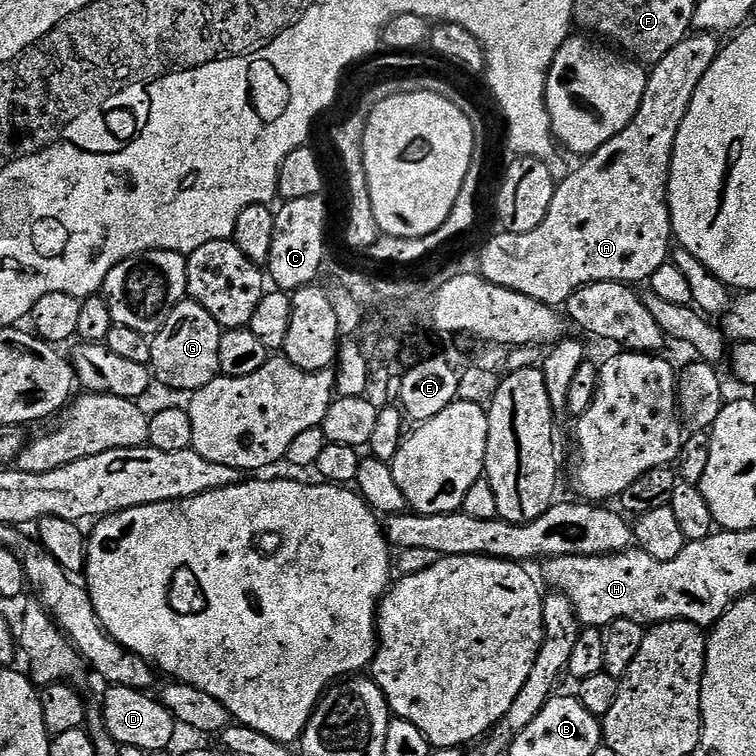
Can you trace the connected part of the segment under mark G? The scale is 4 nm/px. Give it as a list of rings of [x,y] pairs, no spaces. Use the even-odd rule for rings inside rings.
[[[190,298],[181,300],[166,318],[160,331],[151,337],[152,374],[157,385],[165,384],[176,392],[191,394],[216,379],[218,362],[218,342],[221,334],[220,323],[201,304]]]

